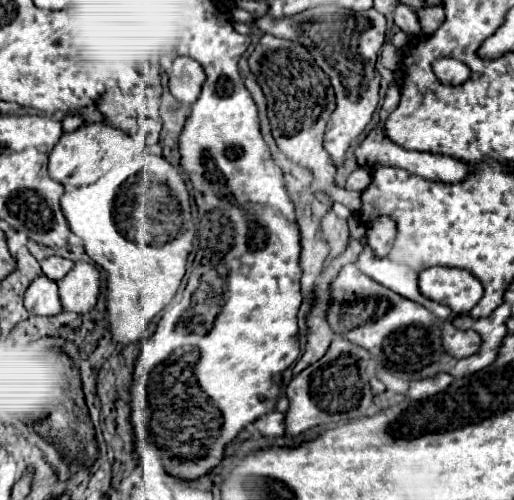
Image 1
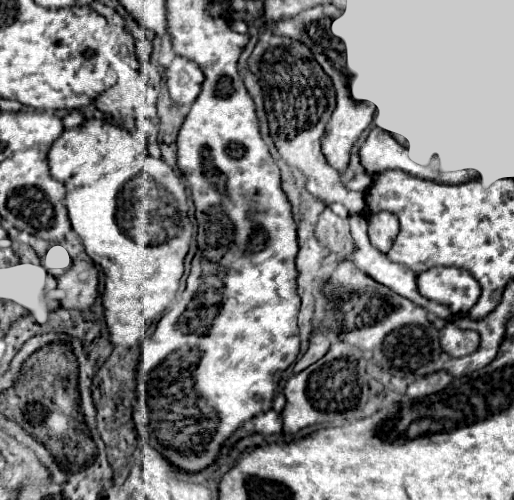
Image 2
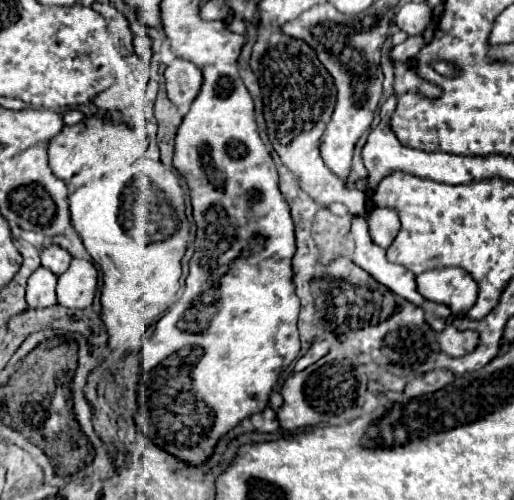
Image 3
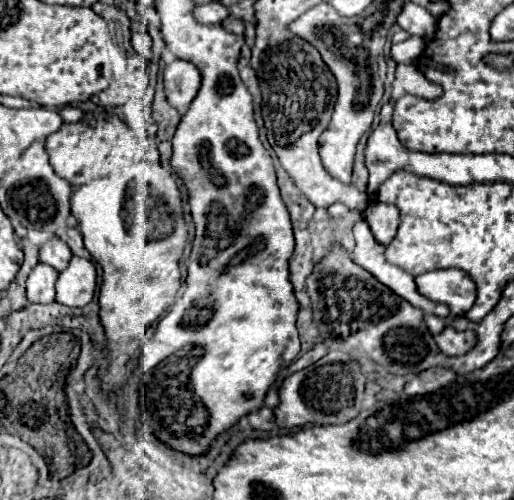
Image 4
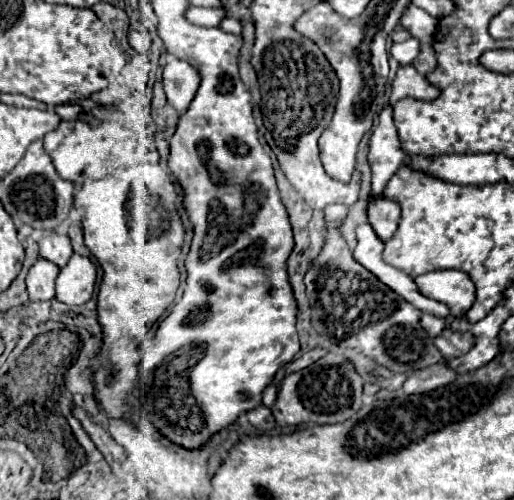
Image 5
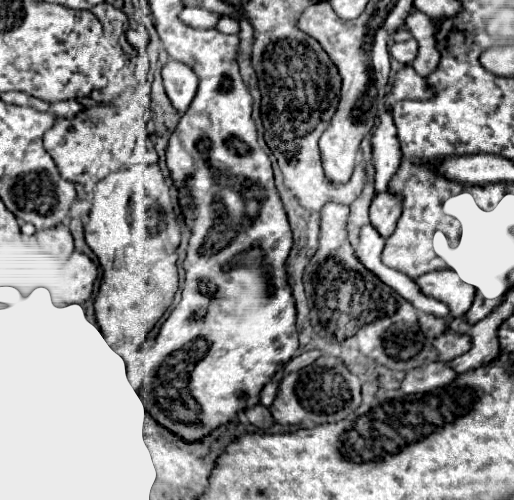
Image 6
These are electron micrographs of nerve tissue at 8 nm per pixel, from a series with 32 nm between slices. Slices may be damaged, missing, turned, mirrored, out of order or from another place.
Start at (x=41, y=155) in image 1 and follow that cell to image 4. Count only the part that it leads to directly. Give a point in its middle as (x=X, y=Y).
(x=5, y=147)

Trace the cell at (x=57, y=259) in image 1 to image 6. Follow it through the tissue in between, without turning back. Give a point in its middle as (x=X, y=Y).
(x=58, y=243)

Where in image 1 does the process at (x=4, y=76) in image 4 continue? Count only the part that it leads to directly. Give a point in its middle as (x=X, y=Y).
(x=11, y=50)

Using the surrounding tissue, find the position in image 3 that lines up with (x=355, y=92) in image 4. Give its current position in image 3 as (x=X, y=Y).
(x=355, y=92)

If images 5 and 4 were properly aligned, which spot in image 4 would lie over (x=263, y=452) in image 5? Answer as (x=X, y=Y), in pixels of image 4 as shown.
(x=263, y=452)

